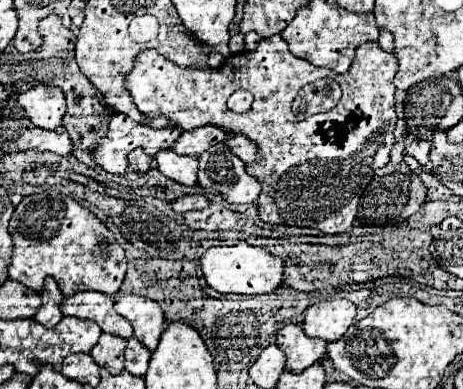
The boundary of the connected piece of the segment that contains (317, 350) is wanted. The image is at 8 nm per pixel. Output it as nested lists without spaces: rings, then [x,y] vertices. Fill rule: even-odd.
[[[287,324],[277,332],[277,346],[287,356],[287,370],[301,372],[325,356],[327,342],[309,338],[299,324]]]

